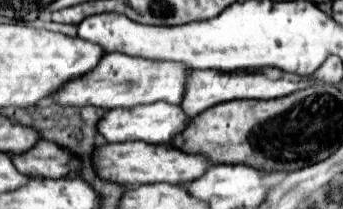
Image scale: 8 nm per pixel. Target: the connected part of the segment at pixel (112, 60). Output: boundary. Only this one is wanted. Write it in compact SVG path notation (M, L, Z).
M105 54L103 60L99 60L99 64L95 66L95 70L79 76L79 80L69 80L67 84L63 84L63 88L59 92L55 92L55 96L51 98L55 104L59 106L99 106L103 110L111 110L111 108L135 108L139 104L153 104L153 102L169 102L169 104L179 104L183 98L183 90L185 90L185 72L189 68L183 64L175 64L175 62L157 62L157 60L147 60L147 58L131 58L127 54Z

